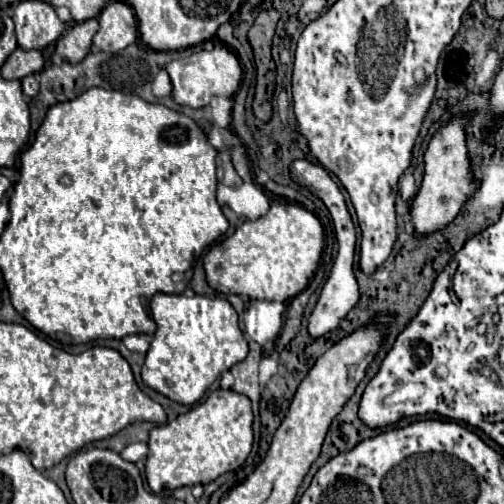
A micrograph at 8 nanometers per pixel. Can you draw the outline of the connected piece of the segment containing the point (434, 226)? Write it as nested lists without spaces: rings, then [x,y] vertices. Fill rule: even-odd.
[[[457,118],[445,124],[441,128],[441,138],[433,138],[425,152],[423,184],[411,204],[411,218],[419,236],[431,234],[447,226],[459,214],[463,200],[467,200],[467,196],[475,192],[477,182],[473,182],[469,176],[469,158],[465,146],[465,130],[463,130],[465,122],[467,122],[465,118]]]

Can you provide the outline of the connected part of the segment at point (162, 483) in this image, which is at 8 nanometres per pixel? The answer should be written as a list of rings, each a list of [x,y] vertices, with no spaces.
[[[215,390],[205,402],[177,416],[173,422],[157,426],[149,436],[145,476],[149,488],[159,494],[183,486],[209,484],[217,476],[237,470],[247,460],[253,446],[253,410],[245,394]]]

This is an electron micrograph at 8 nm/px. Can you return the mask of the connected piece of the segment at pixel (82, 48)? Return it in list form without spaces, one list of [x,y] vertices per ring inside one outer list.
[[[97,18],[77,22],[57,40],[57,54],[71,64],[81,62],[91,52],[91,38],[95,36],[97,30],[99,30]]]

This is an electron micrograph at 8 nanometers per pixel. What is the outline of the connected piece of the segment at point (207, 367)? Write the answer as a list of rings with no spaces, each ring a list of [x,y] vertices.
[[[155,294],[151,314],[157,322],[147,360],[143,364],[143,382],[179,404],[195,404],[217,376],[247,356],[247,340],[239,328],[235,308],[219,296],[173,296]]]

